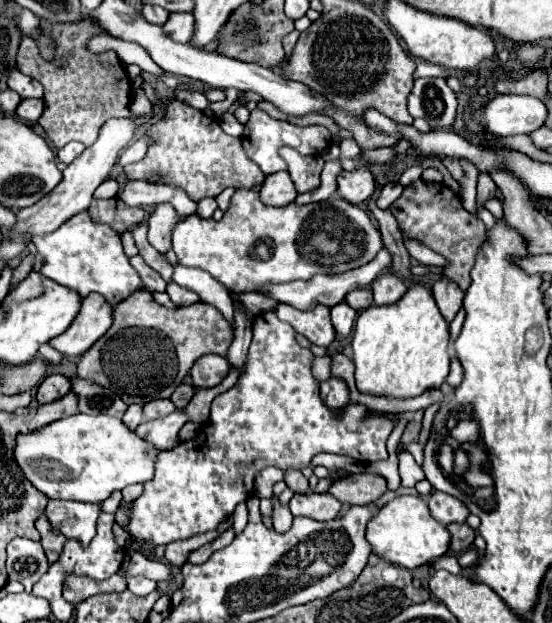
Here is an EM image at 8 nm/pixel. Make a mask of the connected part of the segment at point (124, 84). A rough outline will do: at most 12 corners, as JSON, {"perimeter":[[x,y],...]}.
{"perimeter":[[93,20],[39,30],[23,36],[17,70],[45,88],[49,142],[91,146],[107,118],[129,112],[113,50],[93,54]]}

